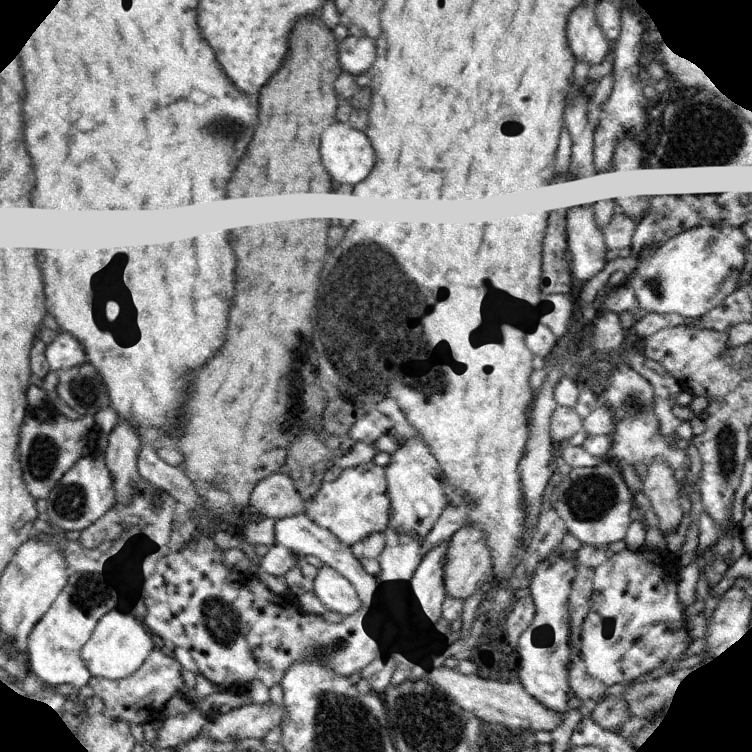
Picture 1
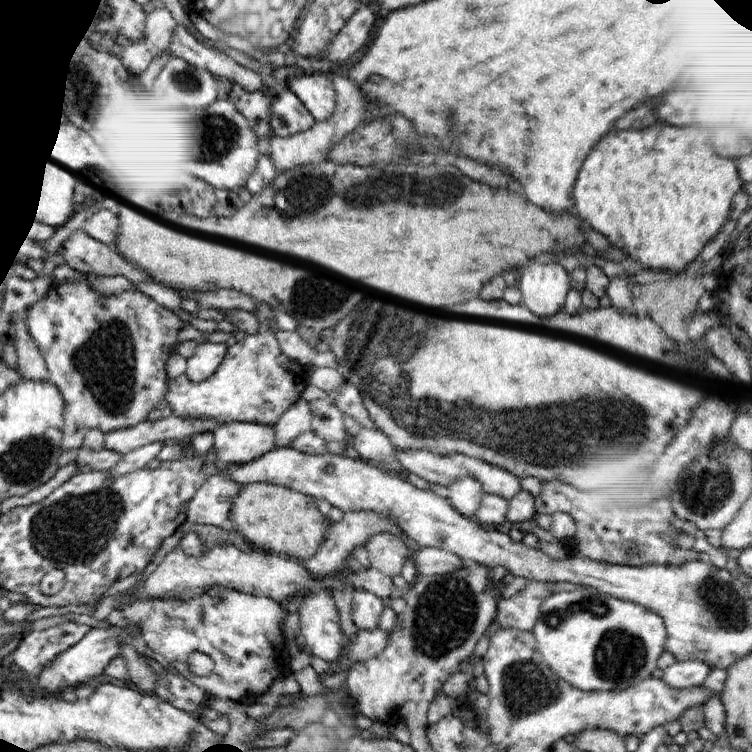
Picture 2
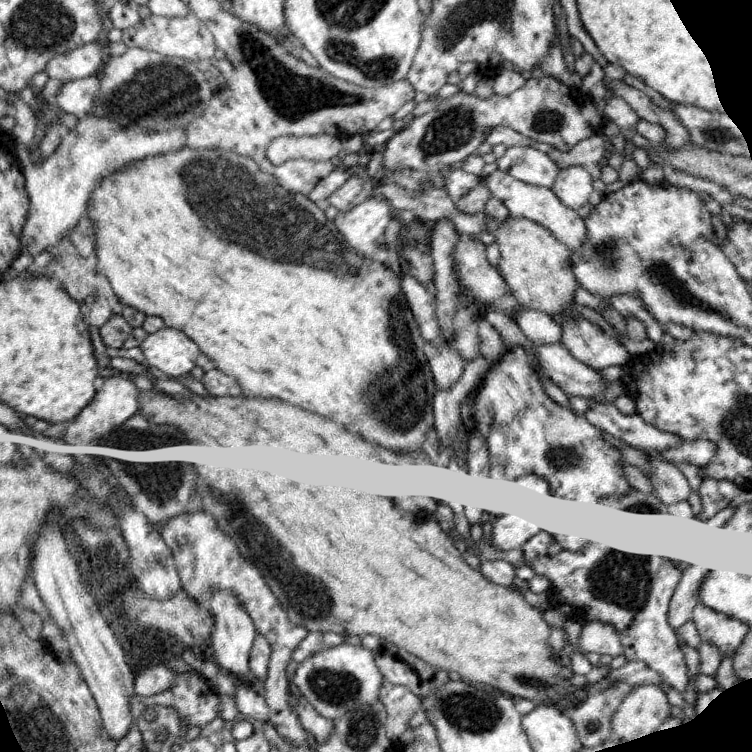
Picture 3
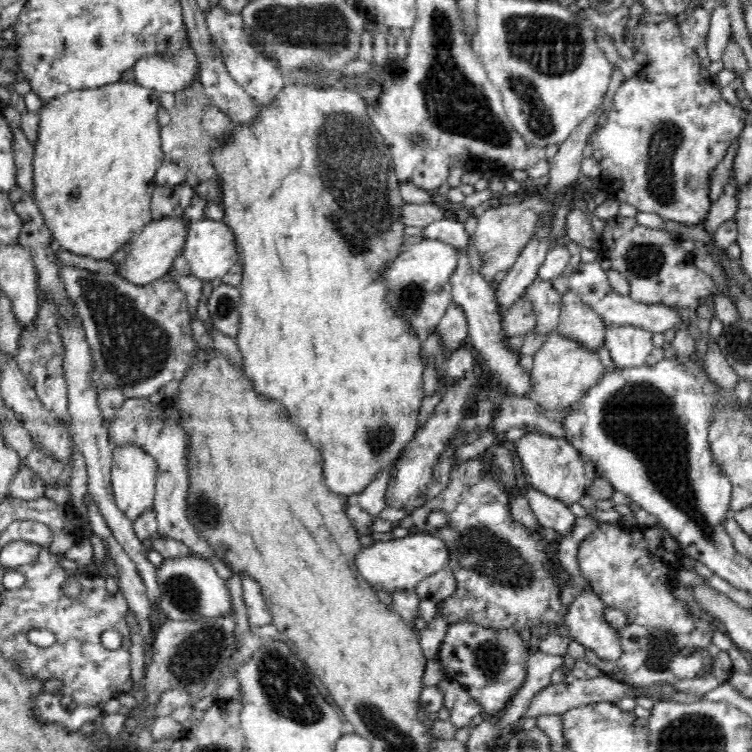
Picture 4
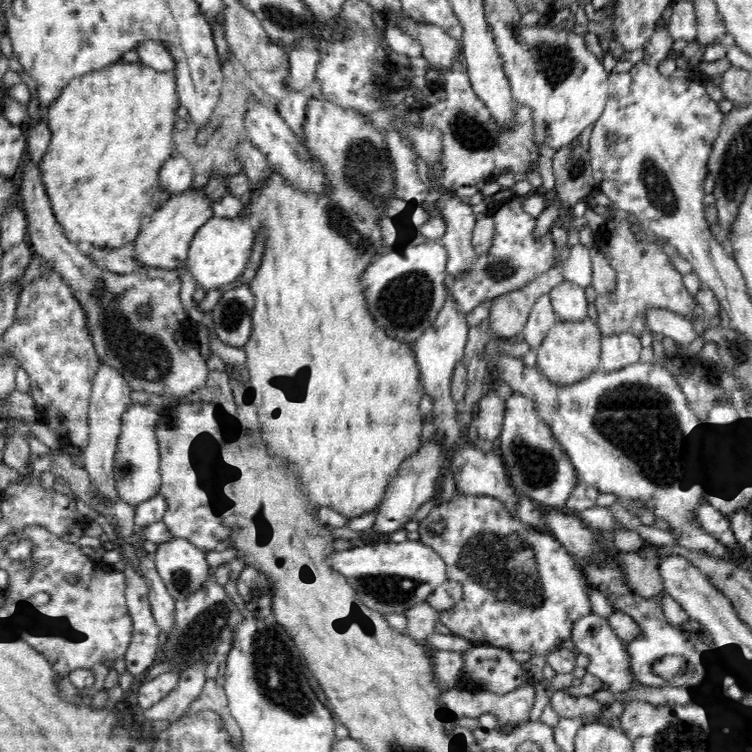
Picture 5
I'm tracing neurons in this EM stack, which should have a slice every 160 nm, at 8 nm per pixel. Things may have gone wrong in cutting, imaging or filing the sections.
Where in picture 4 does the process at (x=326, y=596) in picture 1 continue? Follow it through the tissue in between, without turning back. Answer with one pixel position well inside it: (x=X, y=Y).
(x=392, y=565)

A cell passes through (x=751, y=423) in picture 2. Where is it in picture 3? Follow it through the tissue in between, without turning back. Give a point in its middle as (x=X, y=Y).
(x=77, y=97)

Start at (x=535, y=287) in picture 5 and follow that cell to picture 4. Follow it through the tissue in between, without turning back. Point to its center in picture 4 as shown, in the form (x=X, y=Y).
(x=521, y=320)

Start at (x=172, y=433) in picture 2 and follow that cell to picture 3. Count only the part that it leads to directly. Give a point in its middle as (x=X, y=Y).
(x=669, y=483)

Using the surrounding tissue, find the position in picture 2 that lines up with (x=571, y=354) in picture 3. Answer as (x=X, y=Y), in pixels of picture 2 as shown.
(x=224, y=474)

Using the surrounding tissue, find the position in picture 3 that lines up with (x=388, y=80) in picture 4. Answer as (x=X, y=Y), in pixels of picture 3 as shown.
(x=231, y=114)

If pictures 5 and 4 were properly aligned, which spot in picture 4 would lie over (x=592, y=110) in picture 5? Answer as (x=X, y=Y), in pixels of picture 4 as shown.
(x=594, y=111)

